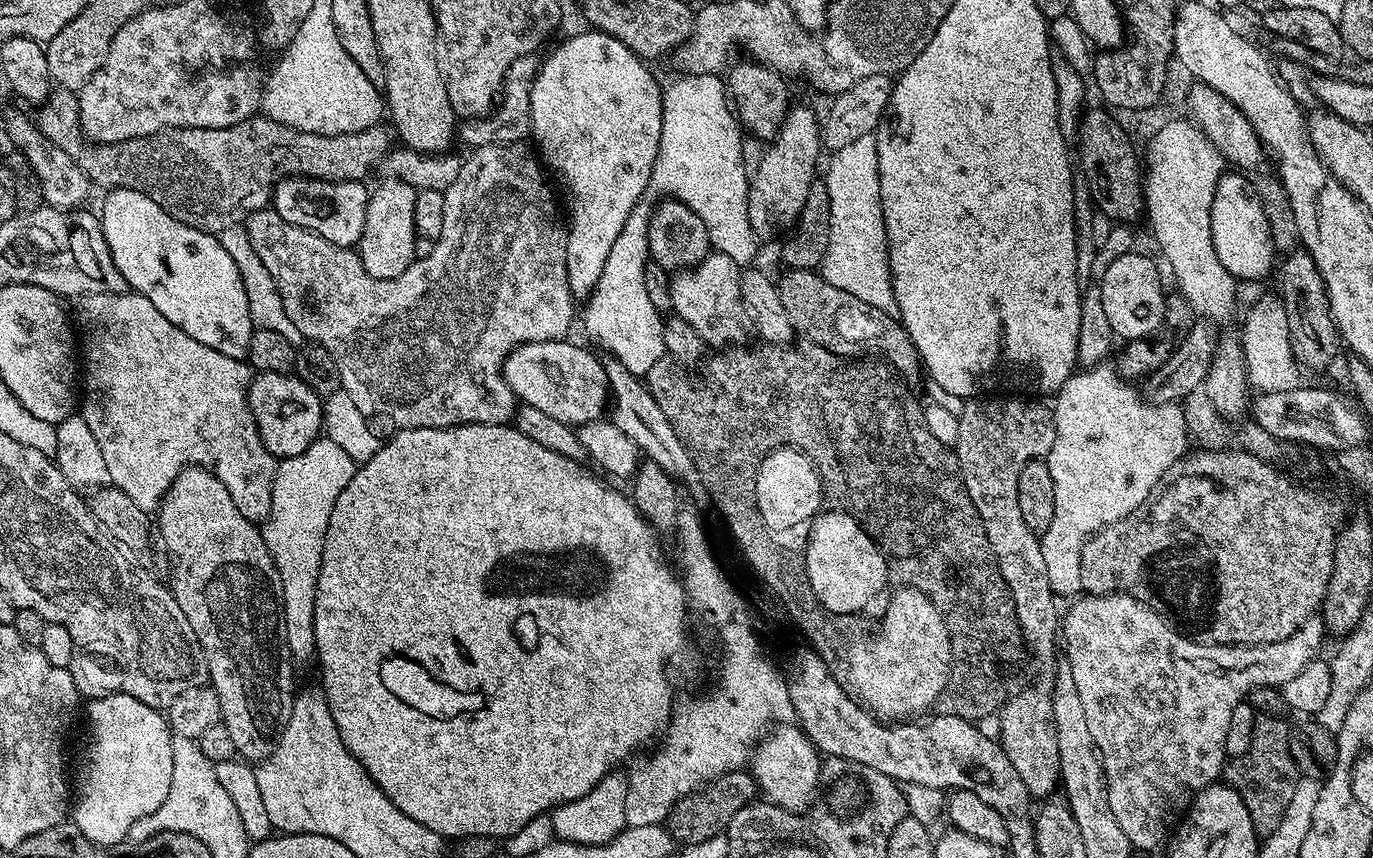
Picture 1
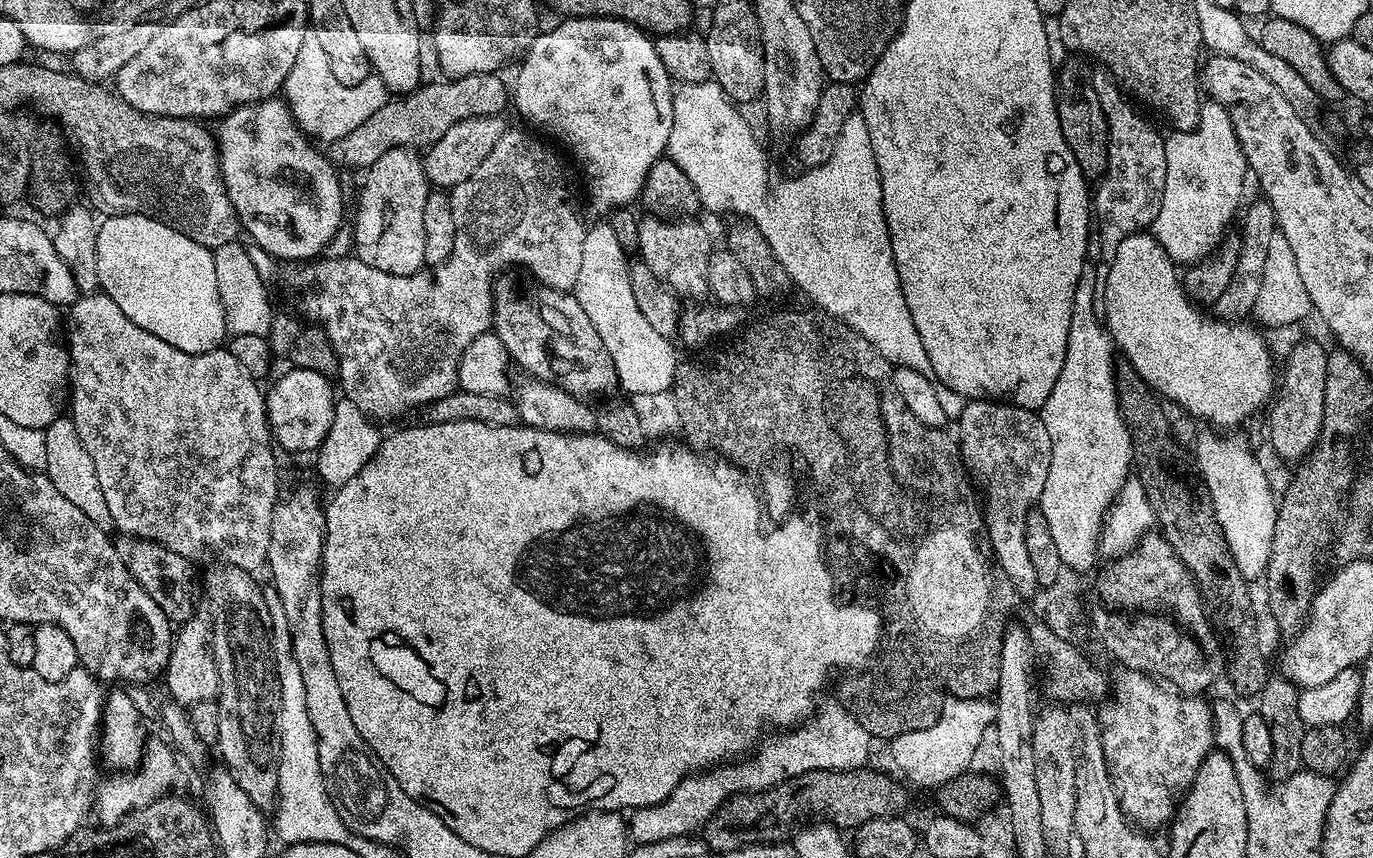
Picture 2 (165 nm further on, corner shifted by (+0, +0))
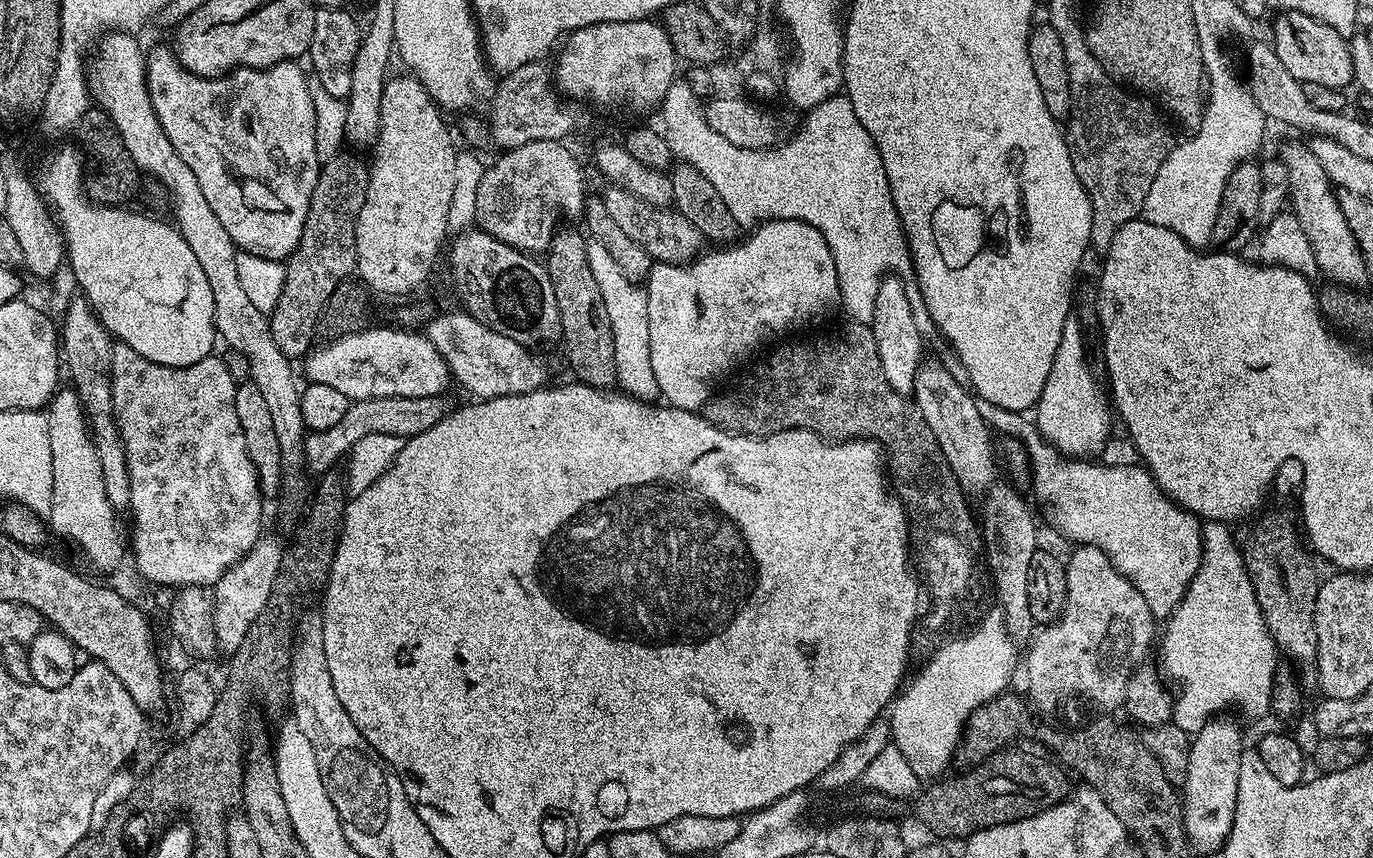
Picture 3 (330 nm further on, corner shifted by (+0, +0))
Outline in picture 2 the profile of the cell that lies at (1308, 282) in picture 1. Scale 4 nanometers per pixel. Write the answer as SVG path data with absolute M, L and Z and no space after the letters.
M1304 340L1288 356L1284 364L1284 377L1279 377L1278 391L1271 401L1272 420L1270 419L1270 448L1284 460L1300 460L1317 447L1316 439L1321 439L1324 426L1324 403L1326 402L1326 366L1328 352L1316 340Z

